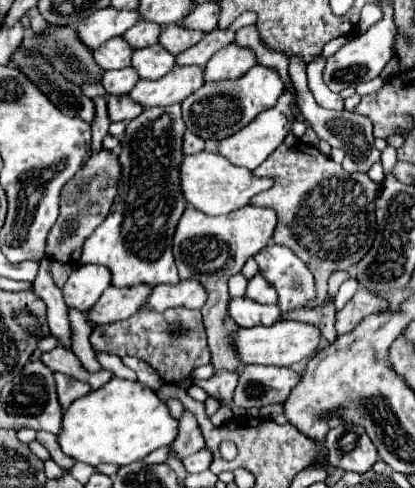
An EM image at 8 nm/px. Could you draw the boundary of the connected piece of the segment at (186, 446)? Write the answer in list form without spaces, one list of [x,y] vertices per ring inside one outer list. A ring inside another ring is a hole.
[[[185,409],[179,419],[179,437],[171,445],[169,453],[183,461],[185,457],[189,457],[191,453],[195,453],[203,447],[205,447],[205,441],[203,441],[203,433],[199,431],[199,423],[197,423],[195,415]]]

